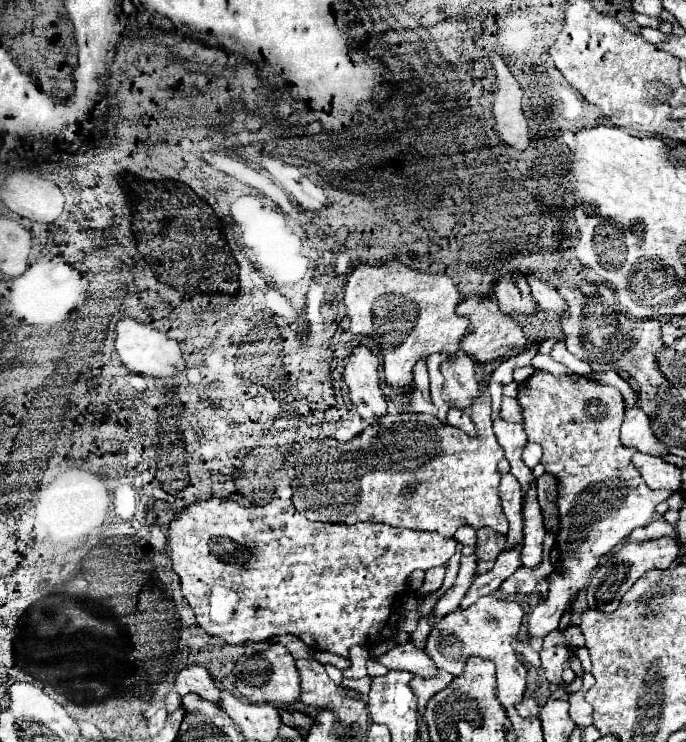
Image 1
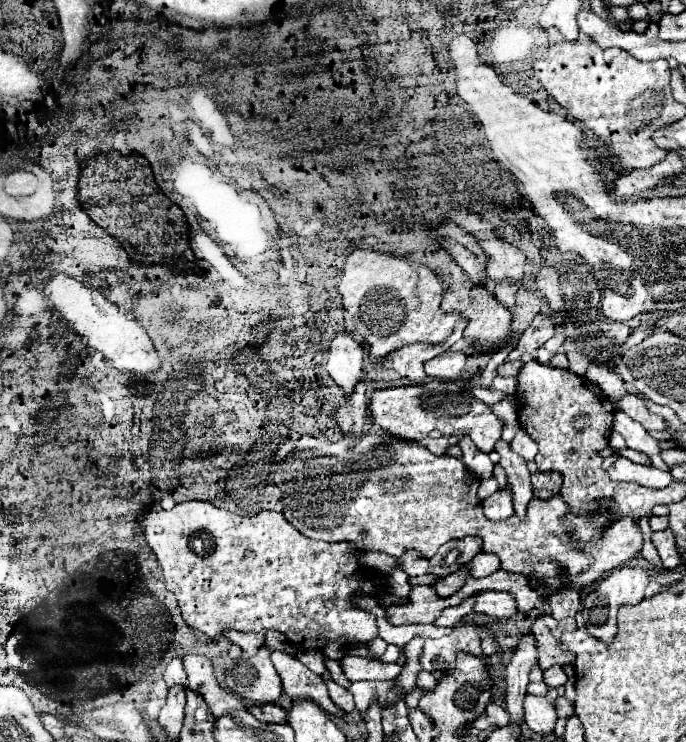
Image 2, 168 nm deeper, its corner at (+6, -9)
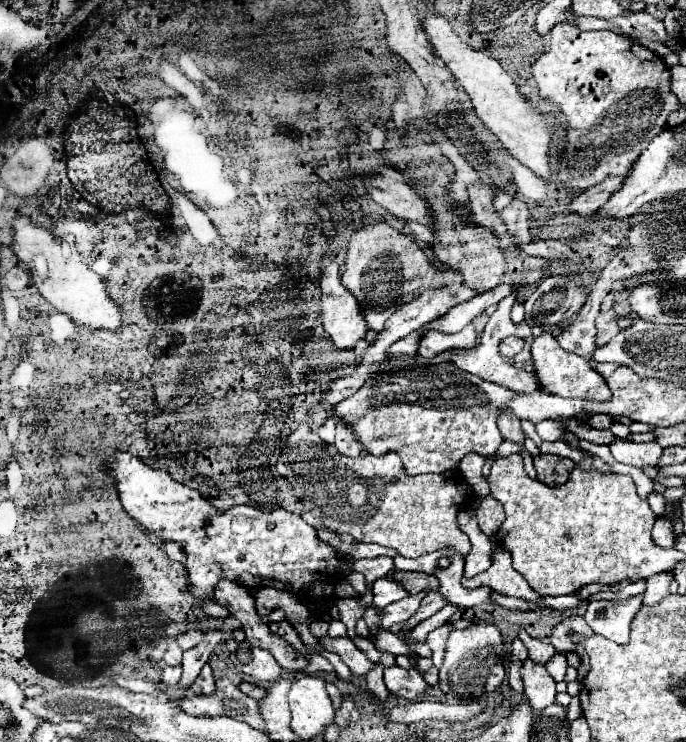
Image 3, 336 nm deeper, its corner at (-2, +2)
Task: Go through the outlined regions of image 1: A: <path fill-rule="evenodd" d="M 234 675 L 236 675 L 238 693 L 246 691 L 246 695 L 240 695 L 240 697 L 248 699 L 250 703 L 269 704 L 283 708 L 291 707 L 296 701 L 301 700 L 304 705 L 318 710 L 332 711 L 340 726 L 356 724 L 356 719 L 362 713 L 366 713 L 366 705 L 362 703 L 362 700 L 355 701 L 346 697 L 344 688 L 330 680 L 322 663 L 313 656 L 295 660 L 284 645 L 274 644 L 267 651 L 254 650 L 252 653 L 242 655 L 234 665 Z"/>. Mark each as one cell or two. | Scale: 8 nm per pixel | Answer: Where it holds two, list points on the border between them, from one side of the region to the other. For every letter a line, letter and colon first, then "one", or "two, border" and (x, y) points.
A: two, border (296, 660), (295, 664), (300, 679), (299, 699)

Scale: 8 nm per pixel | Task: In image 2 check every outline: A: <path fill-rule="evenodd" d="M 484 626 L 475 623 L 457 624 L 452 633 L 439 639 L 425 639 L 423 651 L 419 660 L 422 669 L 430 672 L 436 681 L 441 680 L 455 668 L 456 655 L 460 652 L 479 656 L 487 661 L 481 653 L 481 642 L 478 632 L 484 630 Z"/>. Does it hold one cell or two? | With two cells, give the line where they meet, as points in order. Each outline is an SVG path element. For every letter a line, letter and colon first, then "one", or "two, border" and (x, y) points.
A: one

